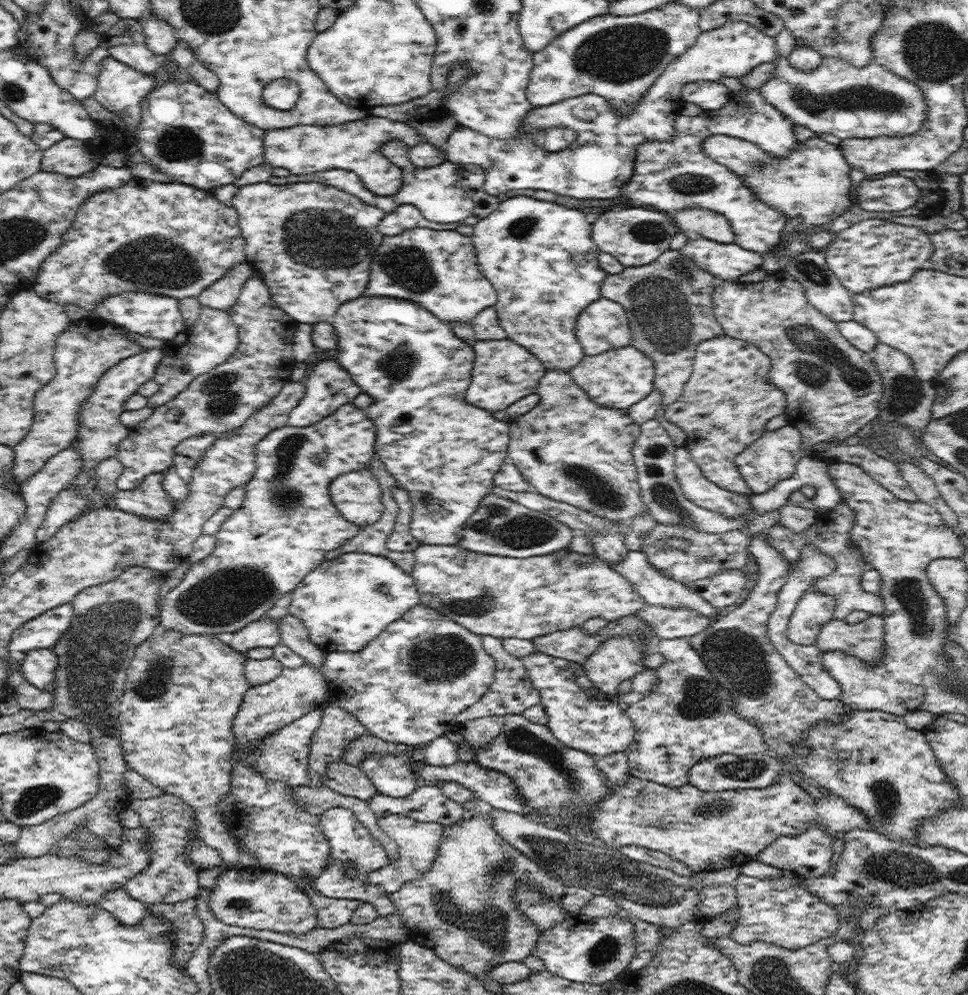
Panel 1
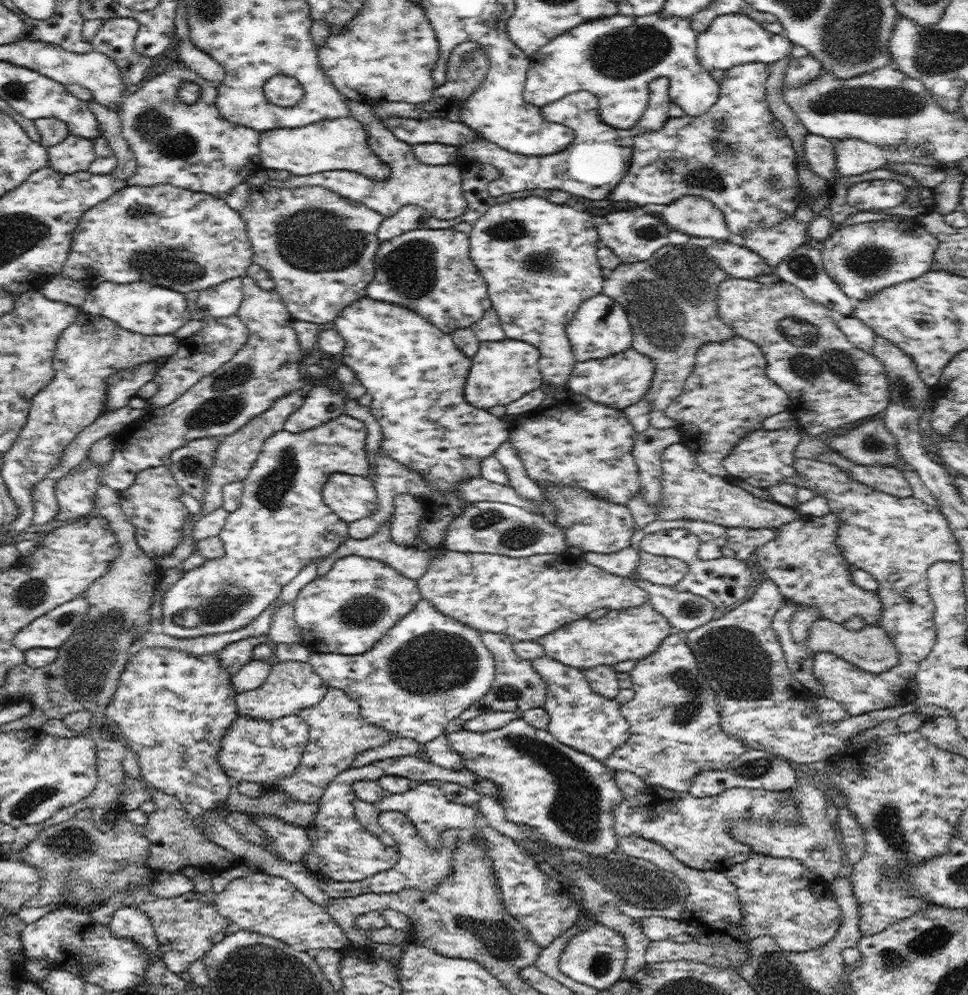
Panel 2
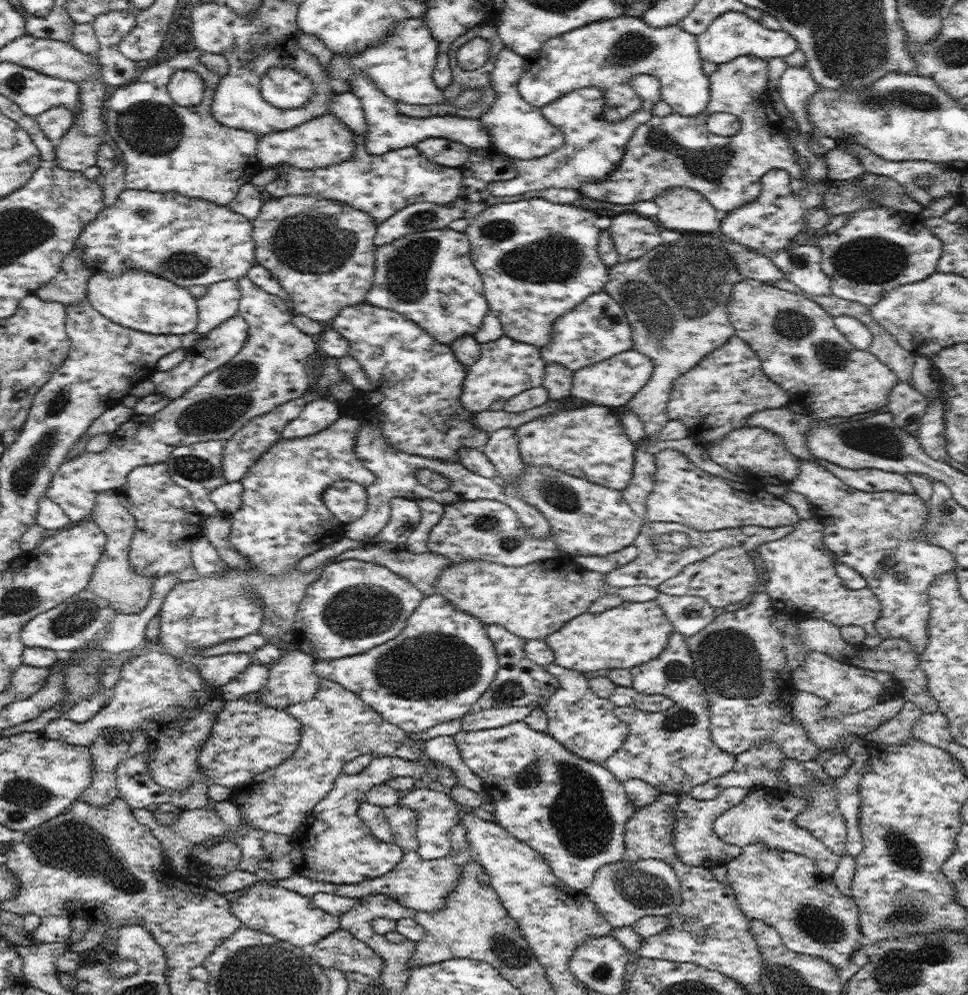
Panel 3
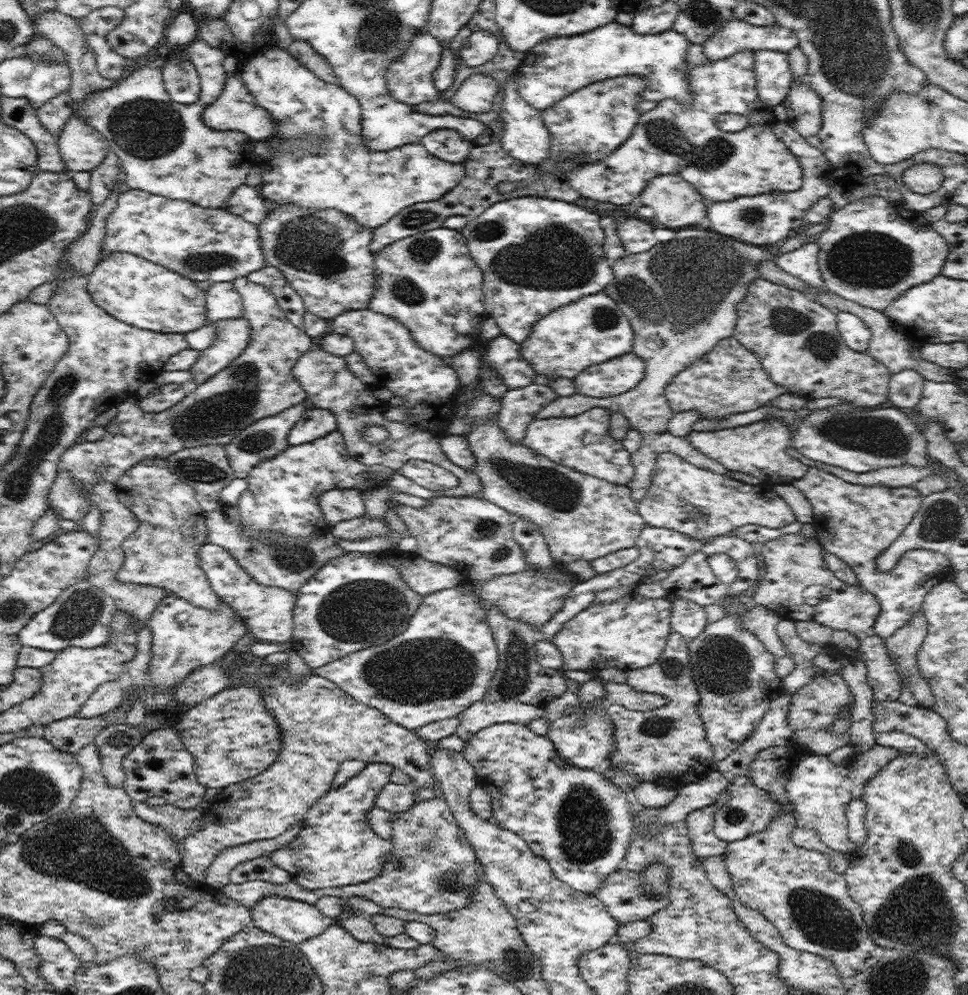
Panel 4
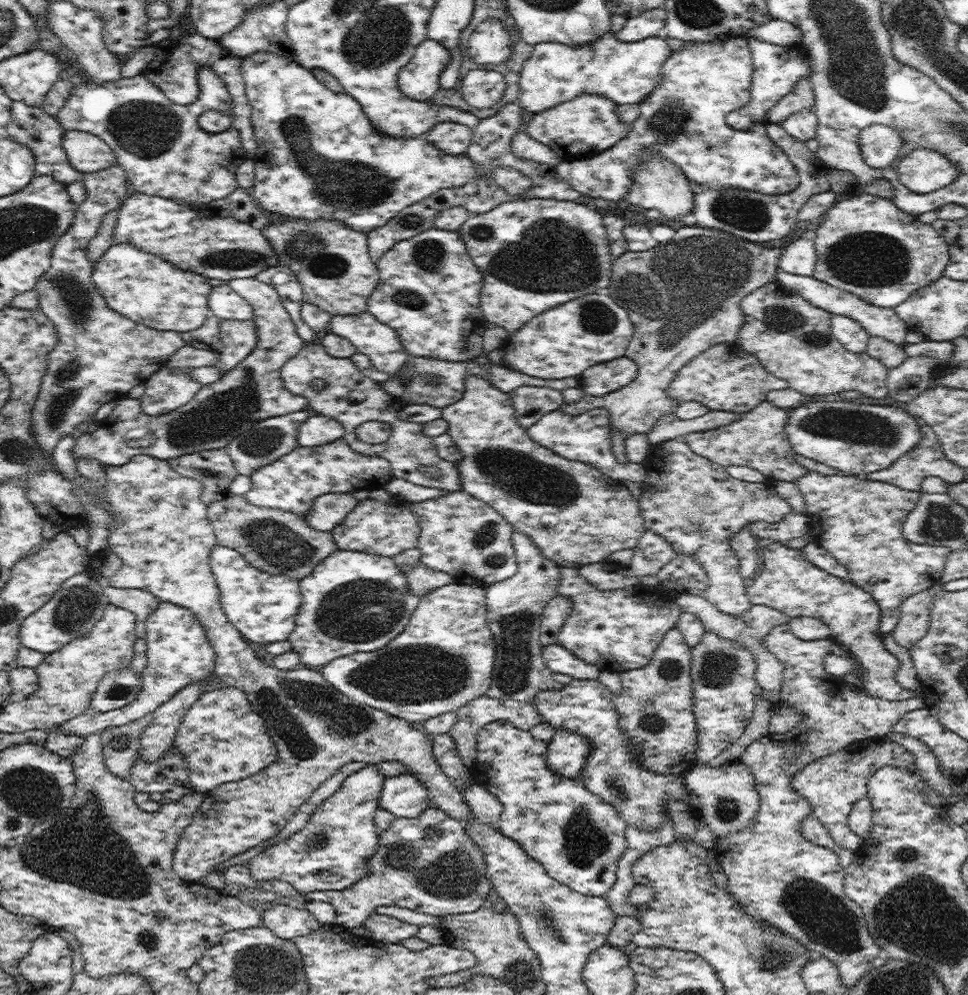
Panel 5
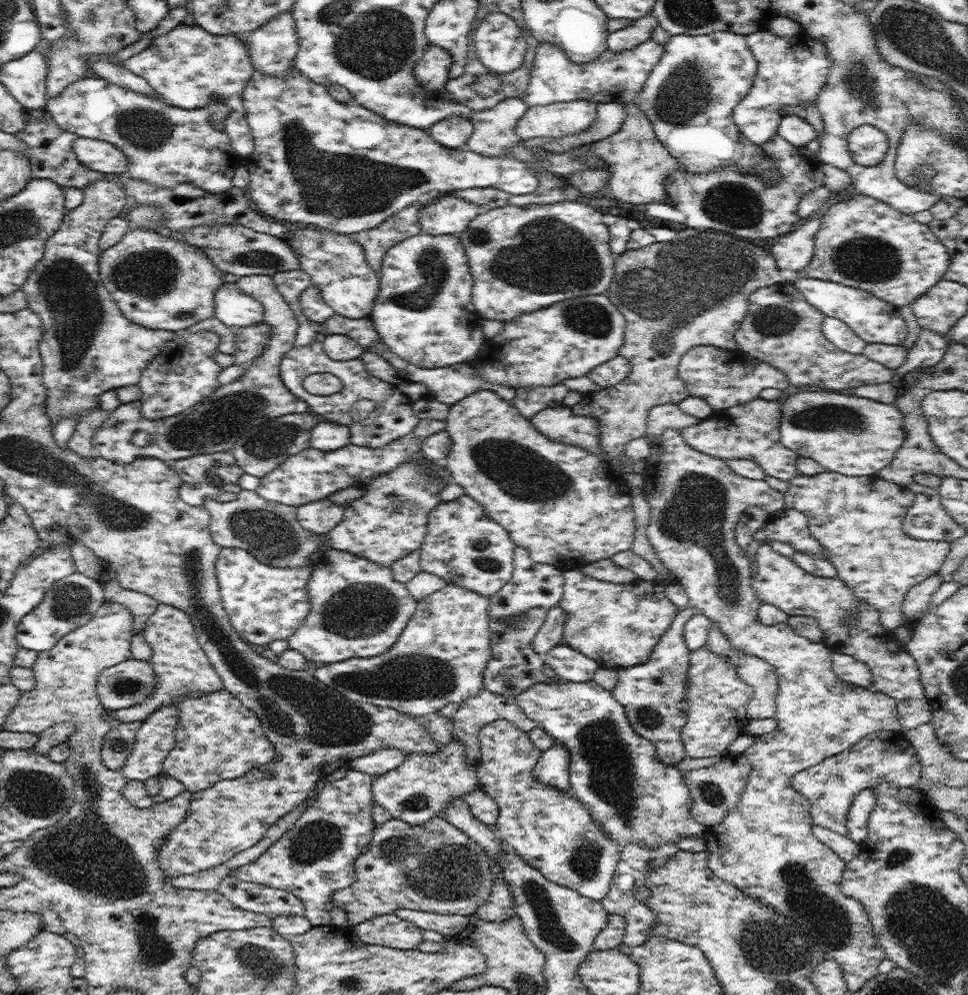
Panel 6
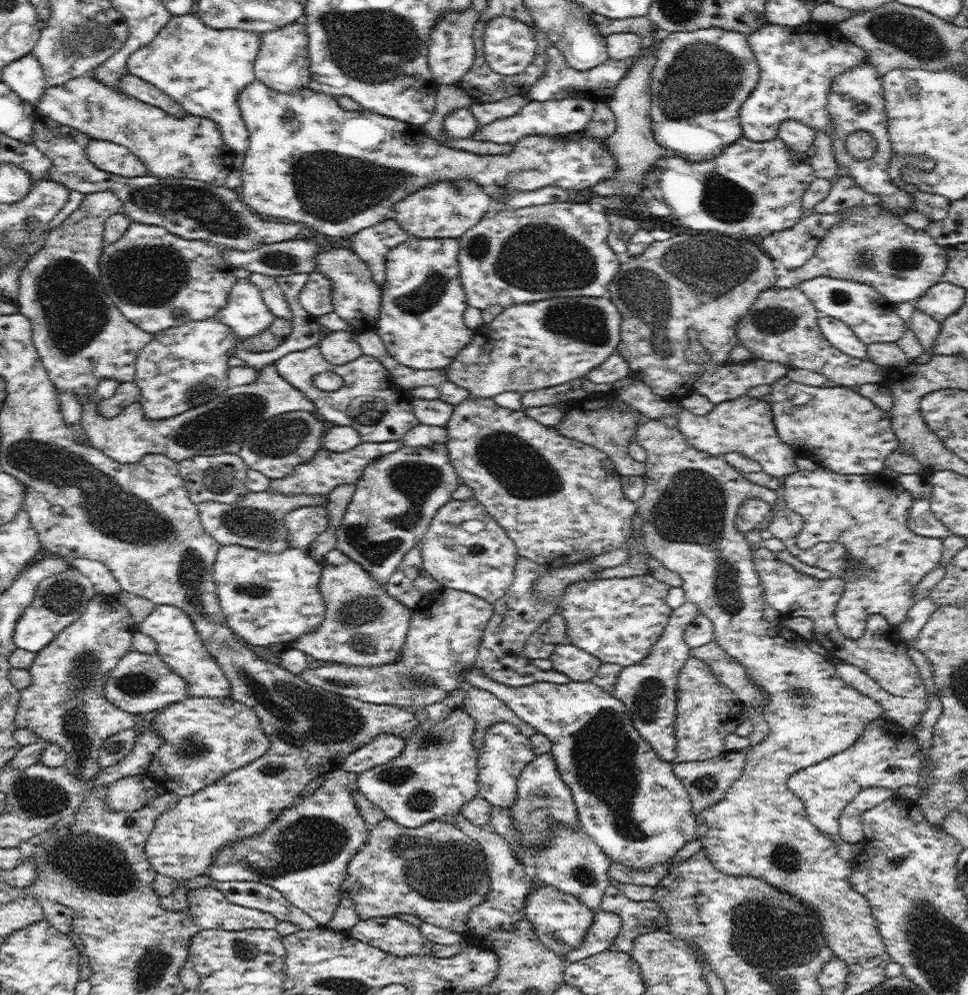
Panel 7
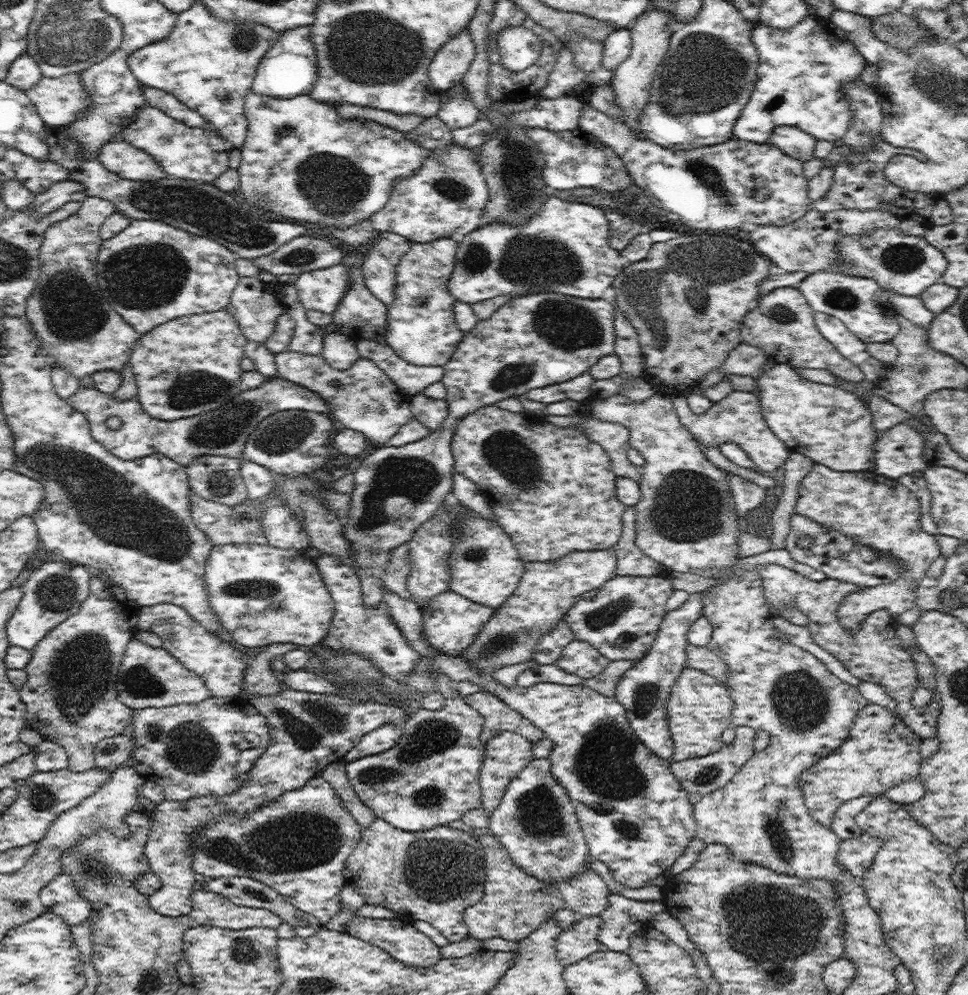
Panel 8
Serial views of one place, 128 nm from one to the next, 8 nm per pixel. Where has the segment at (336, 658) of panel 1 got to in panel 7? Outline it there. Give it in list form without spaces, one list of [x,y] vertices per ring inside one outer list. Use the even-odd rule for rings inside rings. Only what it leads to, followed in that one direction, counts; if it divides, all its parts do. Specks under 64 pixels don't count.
[[[439,588],[412,609],[403,656],[398,663],[372,667],[336,663],[306,668],[299,676],[314,687],[374,704],[408,708],[443,701],[454,689],[468,688],[464,671],[474,667],[484,629],[493,614],[493,604],[478,596]]]

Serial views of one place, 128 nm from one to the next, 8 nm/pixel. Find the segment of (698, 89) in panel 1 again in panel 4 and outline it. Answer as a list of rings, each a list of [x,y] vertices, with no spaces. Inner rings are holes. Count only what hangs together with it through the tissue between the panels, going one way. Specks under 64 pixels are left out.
[[[614,21],[596,30],[585,31],[584,35],[549,39],[536,44],[526,52],[526,58],[515,72],[515,82],[519,96],[540,112],[580,88],[629,75],[643,77],[648,83],[639,95],[641,100],[659,102],[672,98],[687,104],[693,100],[687,82],[690,64],[686,62],[686,55],[690,45],[676,30],[640,35],[632,30],[632,26]]]

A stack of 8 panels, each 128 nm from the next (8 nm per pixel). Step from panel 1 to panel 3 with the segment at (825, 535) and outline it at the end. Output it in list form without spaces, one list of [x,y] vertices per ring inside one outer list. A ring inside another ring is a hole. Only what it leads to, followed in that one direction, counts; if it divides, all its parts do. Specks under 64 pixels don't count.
[[[813,517],[800,520],[794,531],[783,538],[766,542],[756,551],[770,575],[766,592],[775,611],[782,611],[790,618],[802,621],[806,619],[824,619],[841,626],[862,626],[866,631],[863,644],[868,648],[880,644],[882,636],[877,632],[876,619],[880,617],[881,602],[869,590],[849,590],[836,574],[835,561],[831,551],[823,542],[823,527]]]

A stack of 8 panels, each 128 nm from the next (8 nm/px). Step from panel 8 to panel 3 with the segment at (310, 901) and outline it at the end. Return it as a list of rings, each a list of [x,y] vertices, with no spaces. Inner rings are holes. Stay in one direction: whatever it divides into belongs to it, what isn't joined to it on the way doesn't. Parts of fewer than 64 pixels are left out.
[[[398,756],[374,757],[362,772],[338,775],[334,788],[305,816],[305,821],[290,836],[292,851],[290,858],[295,873],[303,874],[316,882],[332,884],[356,884],[375,879],[390,872],[401,860],[401,847],[376,838],[364,821],[358,816],[360,804],[376,784],[384,784],[388,779],[399,776],[422,777],[427,769],[419,760],[404,760]]]

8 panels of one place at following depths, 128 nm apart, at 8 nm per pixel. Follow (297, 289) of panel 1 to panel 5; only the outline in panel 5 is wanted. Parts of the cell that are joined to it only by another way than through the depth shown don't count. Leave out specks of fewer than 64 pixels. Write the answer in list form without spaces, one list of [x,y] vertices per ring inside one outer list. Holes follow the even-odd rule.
[[[287,218],[272,222],[262,230],[272,243],[280,264],[290,267],[306,300],[334,315],[360,315],[367,312],[368,299],[380,282],[378,267],[367,247],[367,233],[344,226],[340,220]]]

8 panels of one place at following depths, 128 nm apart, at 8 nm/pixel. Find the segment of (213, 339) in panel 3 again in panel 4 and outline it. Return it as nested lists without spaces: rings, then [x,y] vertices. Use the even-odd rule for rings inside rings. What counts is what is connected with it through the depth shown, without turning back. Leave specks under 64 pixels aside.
[[[243,317],[216,322],[216,340],[210,348],[200,351],[197,362],[190,368],[196,384],[204,384],[208,378],[236,360],[250,342],[251,330]]]

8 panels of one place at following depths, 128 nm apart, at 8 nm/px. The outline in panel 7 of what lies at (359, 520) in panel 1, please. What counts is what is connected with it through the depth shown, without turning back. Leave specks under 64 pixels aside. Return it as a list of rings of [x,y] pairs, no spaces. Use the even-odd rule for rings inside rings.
[[[324,503],[293,508],[284,516],[284,527],[289,531],[289,546],[308,553],[309,545],[326,531],[328,524],[329,515]]]

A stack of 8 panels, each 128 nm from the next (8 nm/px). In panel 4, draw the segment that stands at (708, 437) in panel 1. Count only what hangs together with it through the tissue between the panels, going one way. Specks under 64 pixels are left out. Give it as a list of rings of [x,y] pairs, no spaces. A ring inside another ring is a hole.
[[[728,336],[678,373],[668,383],[665,396],[674,414],[694,409],[700,413],[700,417],[712,420],[762,408],[786,392],[787,388],[776,384],[764,371],[756,354],[734,336]]]

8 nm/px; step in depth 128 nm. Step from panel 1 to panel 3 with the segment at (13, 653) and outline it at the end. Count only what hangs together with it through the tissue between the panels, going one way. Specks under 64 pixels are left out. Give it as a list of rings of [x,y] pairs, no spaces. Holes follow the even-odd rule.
[[[174,574],[168,575],[153,580],[153,596],[150,598],[150,603],[138,614],[116,613],[108,605],[108,600],[85,589],[29,620],[22,627],[19,638],[24,643],[24,647],[46,648],[67,655],[72,651],[95,647],[99,647],[109,656],[118,655],[120,652],[141,653],[160,650],[162,645],[160,638],[156,642],[148,642],[144,633],[146,633],[147,624],[158,614],[165,595],[178,584]]]

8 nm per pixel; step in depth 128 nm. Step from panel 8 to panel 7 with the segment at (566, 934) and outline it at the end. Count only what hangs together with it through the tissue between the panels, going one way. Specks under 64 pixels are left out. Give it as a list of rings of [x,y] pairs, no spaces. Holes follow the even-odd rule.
[[[602,909],[595,911],[594,921],[586,931],[582,945],[578,945],[568,952],[567,963],[588,958],[588,956],[606,951],[608,948],[614,948],[614,938],[618,936],[620,927],[622,927],[622,920],[618,914]]]

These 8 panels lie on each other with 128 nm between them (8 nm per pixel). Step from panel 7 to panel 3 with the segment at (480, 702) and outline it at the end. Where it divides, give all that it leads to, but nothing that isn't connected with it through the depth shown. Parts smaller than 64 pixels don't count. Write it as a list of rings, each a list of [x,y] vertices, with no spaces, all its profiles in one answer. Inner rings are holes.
[[[509,706],[504,708],[488,708],[484,710],[468,711],[462,718],[462,731],[486,731],[491,728],[524,721],[527,716],[532,714],[533,708],[523,706]]]

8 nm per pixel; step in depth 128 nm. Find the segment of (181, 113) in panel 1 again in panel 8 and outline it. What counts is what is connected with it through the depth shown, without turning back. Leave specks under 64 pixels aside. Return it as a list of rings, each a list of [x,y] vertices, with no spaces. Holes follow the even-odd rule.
[[[78,73],[66,74],[59,78],[47,78],[41,80],[25,92],[27,98],[34,104],[37,114],[47,125],[67,127],[76,119],[83,118],[89,108],[88,92],[84,90]],[[146,106],[137,109],[132,122],[122,130],[122,139],[134,147],[152,155],[167,177],[212,183],[230,168],[230,150],[234,145],[210,128],[192,128],[180,120],[174,120],[158,108]]]

